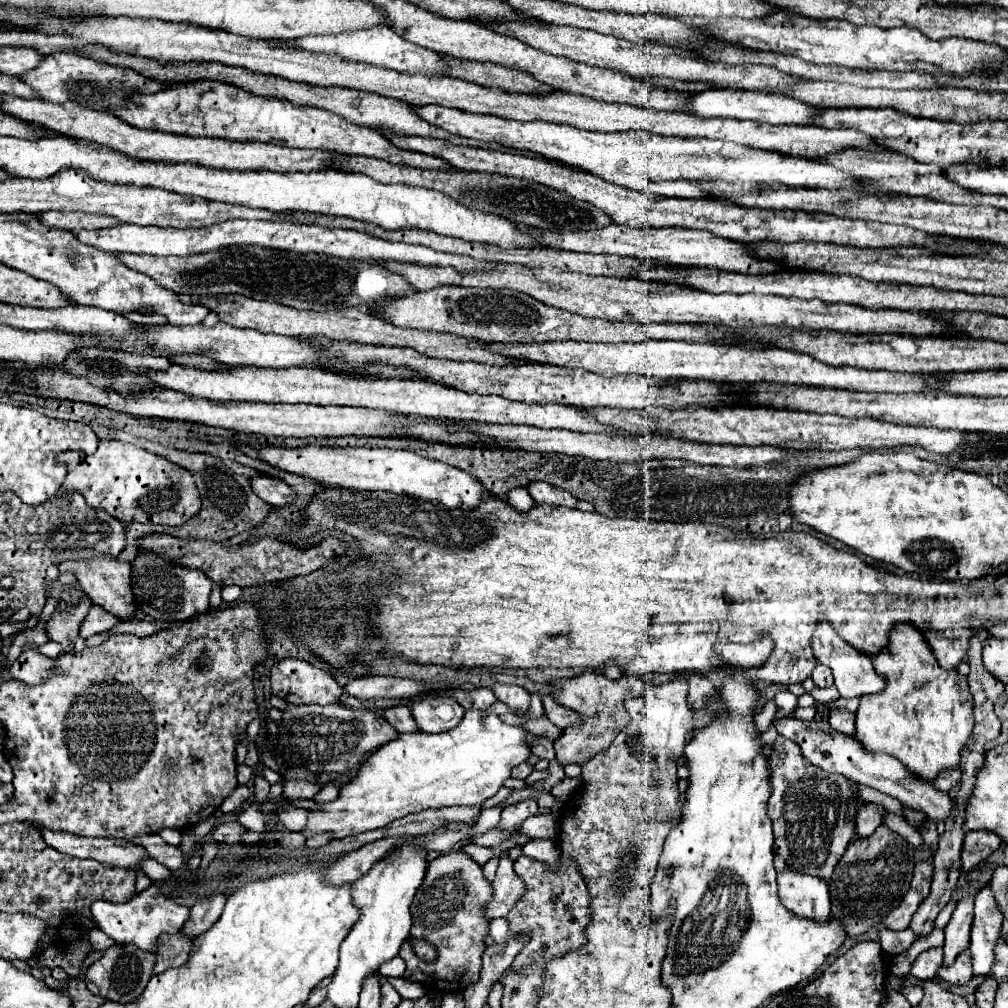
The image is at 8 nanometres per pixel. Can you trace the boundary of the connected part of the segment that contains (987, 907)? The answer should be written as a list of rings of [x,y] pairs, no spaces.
[[[988,885],[978,891],[976,907],[974,907],[974,923],[970,933],[970,953],[974,963],[974,975],[988,975],[996,963],[994,947],[1002,941],[1000,927],[1004,917],[996,911],[996,903],[992,903],[992,893]]]

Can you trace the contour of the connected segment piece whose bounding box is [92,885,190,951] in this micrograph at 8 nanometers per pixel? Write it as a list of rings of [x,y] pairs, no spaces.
[[[150,885],[146,891],[138,893],[134,899],[126,903],[108,903],[98,901],[92,903],[92,915],[100,931],[110,935],[118,943],[132,943],[140,947],[142,951],[156,951],[158,937],[164,933],[178,933],[182,925],[188,921],[190,909],[184,905],[178,905],[174,899],[164,895],[156,885]]]

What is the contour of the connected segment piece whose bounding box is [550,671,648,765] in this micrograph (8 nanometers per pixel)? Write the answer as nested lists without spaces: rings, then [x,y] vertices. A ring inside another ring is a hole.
[[[586,671],[572,679],[556,679],[554,683],[550,683],[550,687],[552,687],[552,697],[556,699],[556,703],[576,711],[582,719],[578,725],[564,729],[562,735],[554,741],[556,755],[562,765],[580,763],[578,757],[582,757],[582,763],[586,763],[596,753],[608,749],[612,741],[616,739],[616,735],[626,727],[624,699],[642,695],[648,689],[648,685],[640,677],[622,675],[620,679],[608,679],[600,671]]]

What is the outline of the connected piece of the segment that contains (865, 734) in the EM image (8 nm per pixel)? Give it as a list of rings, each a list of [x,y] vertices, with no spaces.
[[[898,623],[888,645],[872,657],[872,663],[884,675],[886,687],[876,695],[864,695],[860,701],[856,737],[864,747],[900,759],[916,771],[916,777],[928,781],[944,769],[958,767],[960,749],[974,729],[974,701],[966,677],[956,669],[940,667],[924,633],[912,623]]]

